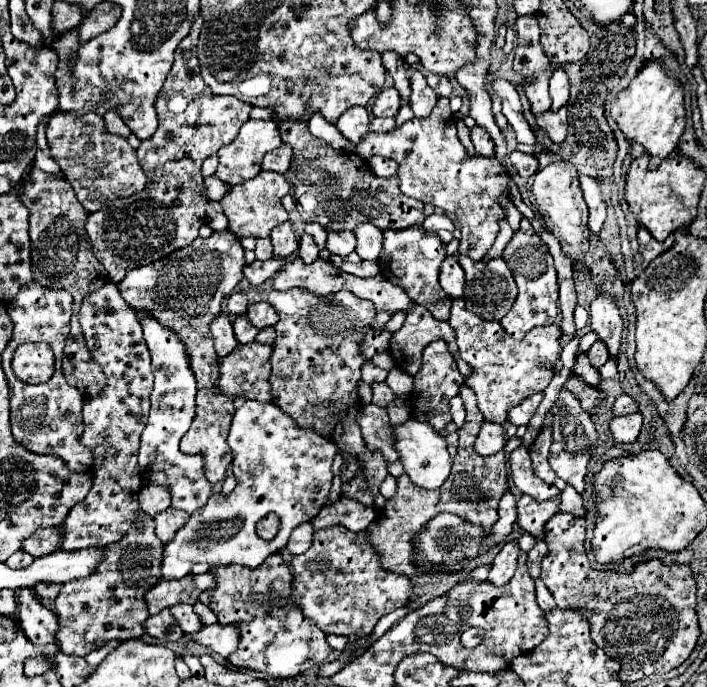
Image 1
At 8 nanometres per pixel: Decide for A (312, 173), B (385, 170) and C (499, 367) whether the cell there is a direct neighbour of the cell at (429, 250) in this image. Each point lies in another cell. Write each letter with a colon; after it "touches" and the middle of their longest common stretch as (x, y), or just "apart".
A: touches (402, 229)
B: apart
C: touches (450, 309)

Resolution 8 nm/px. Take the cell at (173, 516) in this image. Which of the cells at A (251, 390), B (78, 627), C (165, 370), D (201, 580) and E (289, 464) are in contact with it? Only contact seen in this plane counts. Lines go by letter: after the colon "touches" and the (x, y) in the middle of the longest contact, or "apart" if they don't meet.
A: apart
B: touches (156, 531)
C: touches (180, 509)
D: apart
E: touches (177, 530)

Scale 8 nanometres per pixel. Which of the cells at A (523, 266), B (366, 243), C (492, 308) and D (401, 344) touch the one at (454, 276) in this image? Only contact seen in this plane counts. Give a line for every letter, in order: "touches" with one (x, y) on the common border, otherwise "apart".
A: apart
B: apart
C: touches (464, 275)
D: apart

